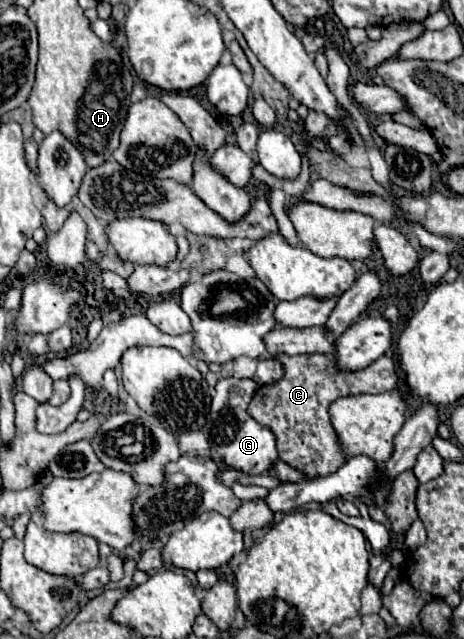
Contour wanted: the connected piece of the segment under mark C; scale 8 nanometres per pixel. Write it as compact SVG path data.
M278 354L276 360L284 366L284 376L278 382L260 386L256 390L248 414L252 414L256 422L268 426L274 432L278 440L278 456L286 464L302 470L306 478L314 478L316 474L332 474L332 470L338 470L346 460L336 430L330 424L330 404L350 394L380 394L386 390L394 390L398 386L394 358L382 356L368 368L354 372L340 370L336 366L336 356L332 354Z

